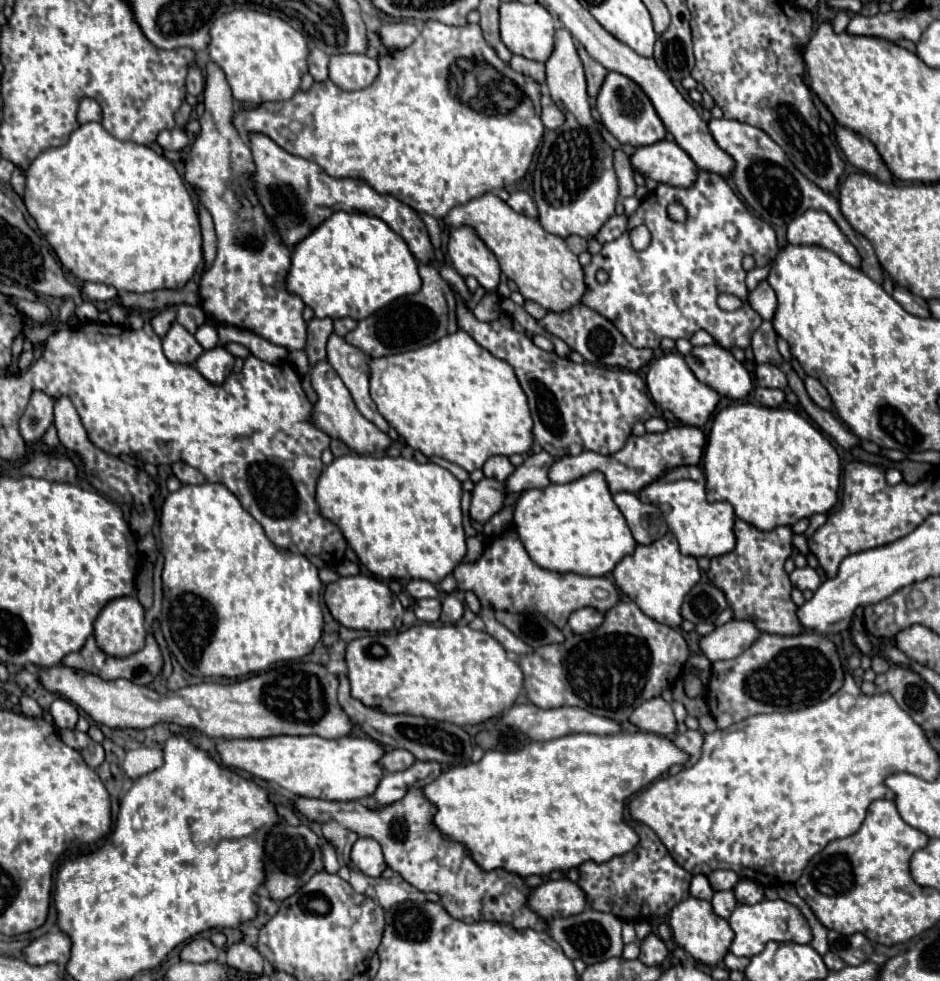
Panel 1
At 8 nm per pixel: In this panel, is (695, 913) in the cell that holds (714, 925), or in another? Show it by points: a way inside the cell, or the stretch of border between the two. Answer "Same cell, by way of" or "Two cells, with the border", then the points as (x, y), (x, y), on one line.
Same cell, by way of (711, 922)

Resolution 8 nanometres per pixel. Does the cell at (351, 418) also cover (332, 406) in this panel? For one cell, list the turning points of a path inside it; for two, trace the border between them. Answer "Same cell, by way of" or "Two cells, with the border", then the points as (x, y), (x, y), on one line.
Same cell, by way of (342, 411)

